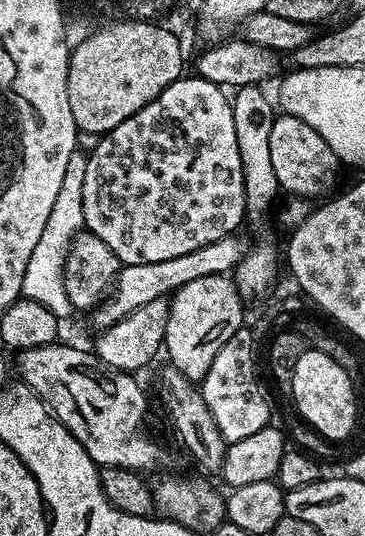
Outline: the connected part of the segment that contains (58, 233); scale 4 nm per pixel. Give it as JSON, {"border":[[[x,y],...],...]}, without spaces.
{"border":[[[77,151],[70,155],[70,163],[66,163],[66,176],[62,179],[62,188],[58,190],[58,199],[54,199],[54,207],[50,211],[50,219],[46,219],[46,227],[30,254],[30,263],[26,263],[26,275],[22,279],[21,294],[27,300],[46,307],[54,316],[67,319],[74,313],[70,299],[66,295],[64,282],[64,264],[70,243],[76,234],[84,229],[84,212],[82,211],[82,183],[86,183],[86,163],[88,153]]]}

